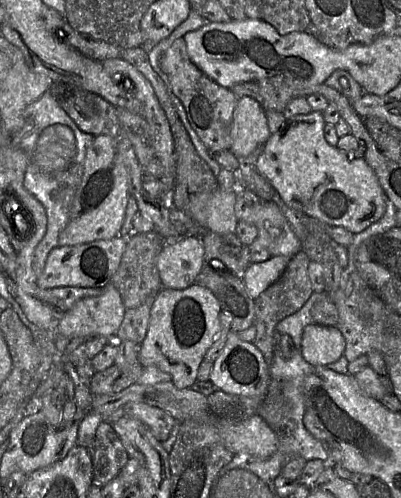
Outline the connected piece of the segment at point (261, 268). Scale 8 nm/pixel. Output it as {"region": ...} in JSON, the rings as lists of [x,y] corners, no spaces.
{"region":[[[271,256],[260,263],[251,263],[242,277],[248,295],[257,299],[284,272],[291,258],[285,256]]]}

